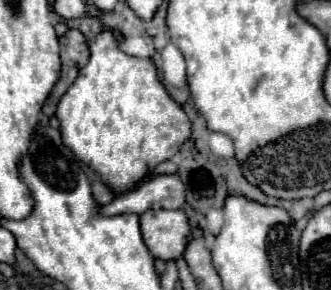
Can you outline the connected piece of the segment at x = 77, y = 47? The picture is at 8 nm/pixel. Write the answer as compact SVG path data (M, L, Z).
M70 28L64 36L60 36L60 58L62 58L62 76L60 76L58 84L54 86L50 98L42 106L42 112L46 116L52 116L56 112L60 98L74 84L80 70L90 60L90 46L80 30Z

